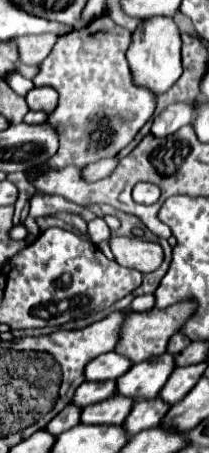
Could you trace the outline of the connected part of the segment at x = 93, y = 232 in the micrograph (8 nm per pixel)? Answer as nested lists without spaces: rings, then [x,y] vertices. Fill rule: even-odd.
[[[96,218],[89,224],[91,227],[88,227],[88,237],[91,242],[97,245],[110,238],[110,229],[104,219]]]

